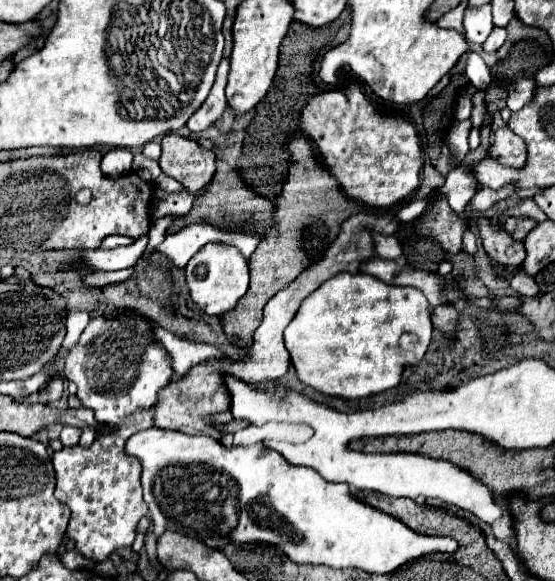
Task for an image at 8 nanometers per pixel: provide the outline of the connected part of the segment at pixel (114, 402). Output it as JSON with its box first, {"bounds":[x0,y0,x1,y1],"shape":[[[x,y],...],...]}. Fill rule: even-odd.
{"bounds":[53,314,171,562],"shape":[[[135,314],[117,320],[107,320],[103,316],[91,318],[87,328],[83,330],[77,344],[69,350],[63,366],[65,378],[77,384],[77,396],[83,406],[95,410],[95,419],[101,426],[107,426],[107,432],[96,435],[89,448],[75,446],[75,448],[61,448],[53,454],[53,466],[57,476],[55,498],[61,500],[71,508],[71,518],[67,526],[67,538],[75,540],[77,550],[85,558],[93,558],[103,562],[109,554],[119,548],[127,548],[135,540],[137,522],[147,516],[147,504],[139,490],[139,464],[133,458],[127,458],[123,446],[135,433],[153,426],[154,406],[157,404],[157,394],[165,388],[171,380],[171,360],[167,358],[161,346],[151,342],[151,330],[147,318]]]}

